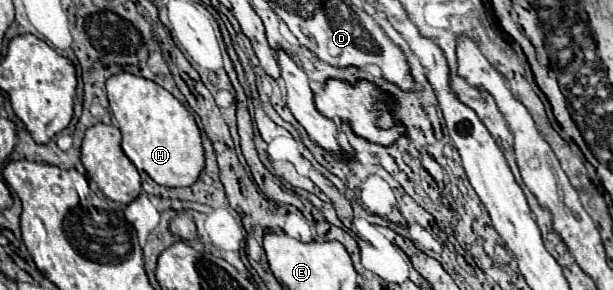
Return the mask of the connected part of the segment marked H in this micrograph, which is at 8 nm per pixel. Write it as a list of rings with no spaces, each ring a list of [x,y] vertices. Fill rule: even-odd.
[[[120,72],[110,76],[106,80],[106,92],[108,92],[110,110],[122,132],[122,150],[134,162],[134,166],[138,170],[144,170],[156,184],[162,186],[184,188],[186,184],[194,184],[194,180],[198,180],[198,172],[202,172],[202,140],[196,120],[184,108],[184,104],[156,82],[146,80],[142,76],[134,76],[130,72]]]

